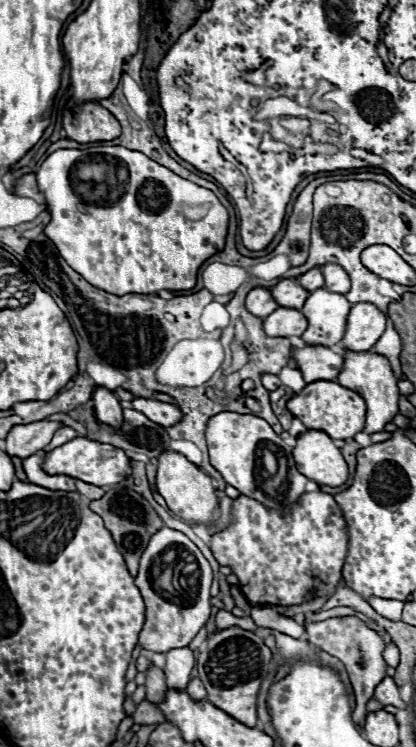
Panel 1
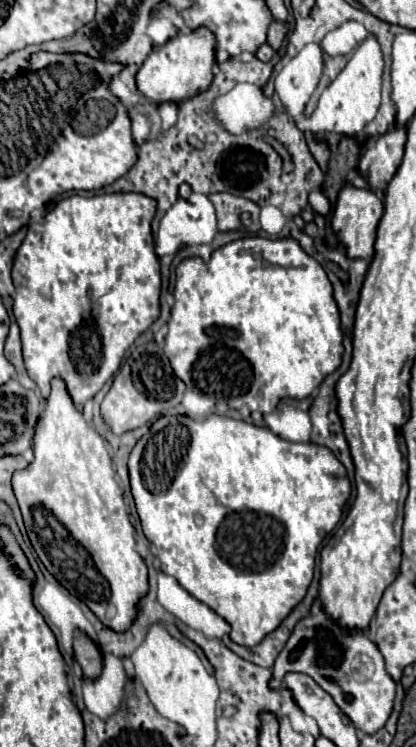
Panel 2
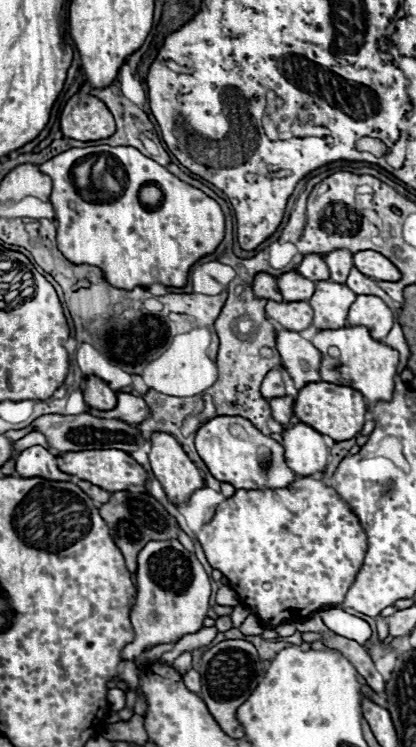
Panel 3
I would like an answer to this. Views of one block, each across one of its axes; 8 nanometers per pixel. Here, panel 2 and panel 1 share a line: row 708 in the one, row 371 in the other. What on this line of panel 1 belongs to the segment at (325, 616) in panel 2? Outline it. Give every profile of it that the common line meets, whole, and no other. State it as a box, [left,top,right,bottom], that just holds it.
[338,350,398,434]

